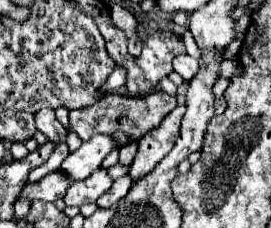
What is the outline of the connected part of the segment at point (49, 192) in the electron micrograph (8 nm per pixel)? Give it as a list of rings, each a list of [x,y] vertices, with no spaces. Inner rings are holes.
[[[54,171],[54,173],[50,173],[50,175],[46,175],[42,181],[38,181],[38,183],[28,183],[24,189],[22,189],[22,193],[18,195],[18,199],[28,199],[28,201],[36,201],[36,199],[40,199],[40,201],[56,201],[56,199],[62,199],[64,197],[64,191],[68,189],[68,185],[70,185],[72,181],[68,181],[68,177],[64,175],[64,173],[58,173],[58,171]]]

